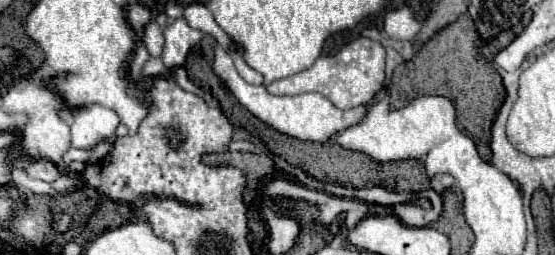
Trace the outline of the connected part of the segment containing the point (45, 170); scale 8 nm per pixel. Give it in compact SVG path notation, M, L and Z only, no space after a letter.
M33 161L33 163L27 163L23 167L23 171L31 179L41 179L41 181L47 181L47 183L51 183L51 181L55 181L59 177L57 167L53 163L49 163L49 161Z

